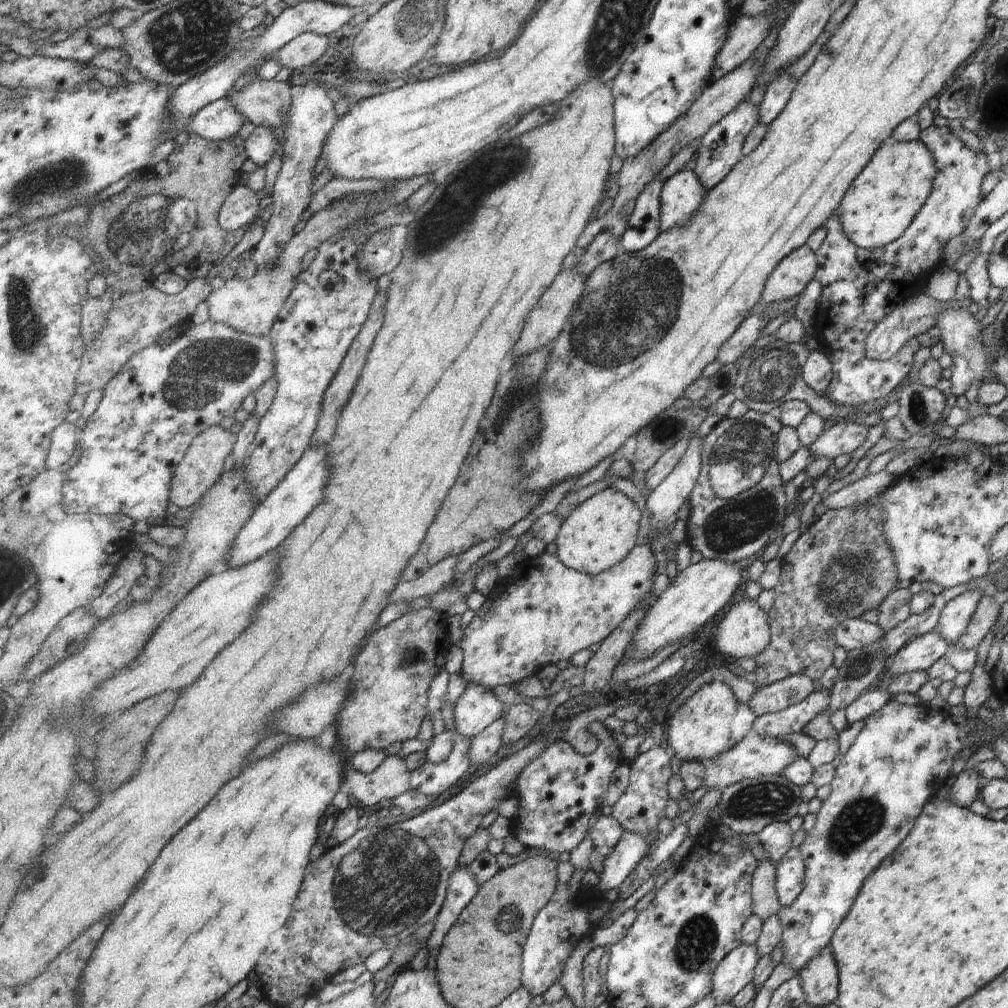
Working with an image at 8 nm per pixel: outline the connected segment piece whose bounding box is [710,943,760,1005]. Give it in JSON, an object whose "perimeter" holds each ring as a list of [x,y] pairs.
{"perimeter":[[[741,943],[722,959],[722,962],[718,964],[714,971],[713,990],[710,991],[710,995],[713,996],[716,1005],[729,1002],[741,988],[745,987],[746,984],[752,983],[755,974],[754,968],[757,966],[759,958],[758,949],[755,948],[754,944]]]}

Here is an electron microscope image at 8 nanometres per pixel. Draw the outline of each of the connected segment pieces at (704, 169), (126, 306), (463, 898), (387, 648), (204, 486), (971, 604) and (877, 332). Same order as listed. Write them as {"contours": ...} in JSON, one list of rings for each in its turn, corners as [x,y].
{"contours":[[[[745,99],[705,132],[701,139],[694,171],[695,174],[699,176],[699,180],[702,180],[703,186],[707,190],[713,188],[718,182],[721,182],[729,170],[731,170],[731,167],[738,160],[741,160],[741,144],[743,138],[747,136],[747,132],[749,132],[756,123],[757,108],[752,106],[749,100]]],[[[195,278],[183,292],[176,295],[161,292],[152,284],[141,292],[129,292],[114,301],[103,334],[97,338],[97,344],[93,344],[87,350],[87,356],[83,358],[83,372],[79,372],[78,394],[85,397],[93,390],[103,392],[107,384],[125,368],[133,355],[155,344],[163,332],[187,322],[197,310],[197,306],[207,301],[211,292],[213,290],[207,280]]],[[[457,867],[455,872],[451,874],[448,893],[442,906],[442,911],[434,921],[435,930],[433,930],[433,936],[431,936],[431,940],[428,942],[430,955],[428,957],[427,967],[431,968],[431,970],[438,967],[437,960],[443,942],[445,942],[445,936],[449,934],[451,928],[458,922],[459,916],[471,904],[475,895],[478,894],[479,889],[480,886],[477,884],[477,878],[469,870],[469,867]]],[[[431,607],[414,609],[373,632],[357,664],[349,670],[350,698],[338,714],[337,741],[349,758],[364,750],[386,750],[397,742],[419,736],[421,722],[427,715],[431,684],[447,668],[444,654],[453,645],[445,624],[447,617]]],[[[220,425],[212,426],[209,430],[202,432],[191,444],[190,450],[187,451],[185,458],[175,471],[174,483],[171,484],[170,501],[182,508],[189,508],[201,502],[207,496],[207,492],[218,483],[223,472],[228,469],[230,456],[237,439],[236,434]]],[[[973,588],[955,596],[943,605],[938,616],[937,628],[934,630],[947,644],[955,645],[959,636],[965,632],[967,622],[973,616],[981,596],[980,590]]],[[[925,292],[907,297],[901,304],[897,304],[889,314],[885,314],[885,318],[880,320],[877,326],[869,332],[869,336],[865,339],[864,354],[869,360],[885,362],[885,360],[897,354],[907,340],[935,326],[935,314],[945,312],[945,310],[957,310],[957,308],[967,310],[971,302],[969,298],[937,301],[929,297]]]]}

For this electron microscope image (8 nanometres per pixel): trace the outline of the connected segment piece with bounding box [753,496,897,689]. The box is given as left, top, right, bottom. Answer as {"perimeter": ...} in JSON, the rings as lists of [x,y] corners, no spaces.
{"perimeter":[[[873,496],[860,508],[839,508],[819,511],[811,520],[807,530],[801,533],[780,559],[779,582],[772,588],[775,594],[773,608],[767,612],[769,642],[761,655],[753,658],[755,685],[758,689],[783,680],[794,674],[805,675],[817,681],[832,665],[835,628],[845,618],[860,618],[865,611],[876,609],[897,584],[897,570],[893,564],[891,548],[883,538],[883,508],[879,508],[879,497]]]}

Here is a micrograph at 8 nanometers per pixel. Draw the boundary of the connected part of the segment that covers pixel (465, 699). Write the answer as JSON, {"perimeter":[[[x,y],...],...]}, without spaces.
{"perimeter":[[[470,682],[454,705],[456,732],[461,736],[476,737],[503,715],[504,704],[492,690]]]}

